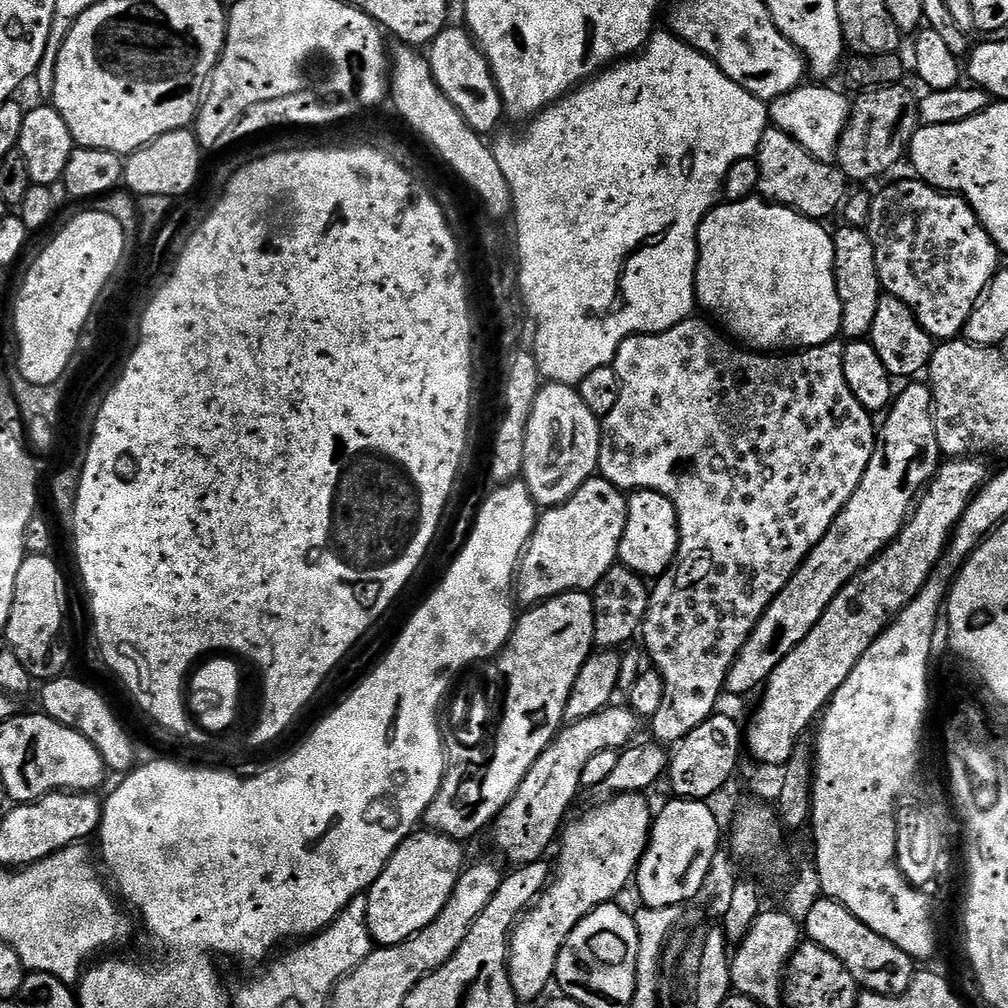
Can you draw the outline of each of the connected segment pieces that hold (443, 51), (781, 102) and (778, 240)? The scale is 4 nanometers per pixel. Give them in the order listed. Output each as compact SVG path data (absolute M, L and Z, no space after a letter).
M445 27L443 32L436 35L436 39L430 45L430 59L432 73L438 82L438 86L454 102L454 106L466 118L466 122L474 131L481 134L495 133L500 120L504 116L504 101L500 99L500 91L496 80L492 76L492 67L488 59L480 51L472 39L472 33L463 27Z
M808 82L792 92L771 101L770 120L778 130L790 134L802 150L814 154L818 162L836 164L836 143L840 141L848 116L852 113L849 97L843 91L835 92L820 82Z
M749 198L747 200L733 200L731 202L717 203L716 207L704 217L704 221L700 224L700 239L698 241L700 246L700 260L696 264L696 298L699 307L701 309L704 307L708 312L713 312L713 314L725 324L723 327L726 329L729 337L735 338L741 345L747 346L749 349L755 350L761 354L772 354L777 350L803 350L805 348L817 348L823 344L833 343L833 341L841 335L840 323L842 322L842 306L840 305L840 299L838 298L838 290L836 289L836 241L833 233L831 231L827 232L824 227L825 225L821 223L821 221L806 218L802 214L795 212L793 208L783 208L780 204L770 204L763 198Z

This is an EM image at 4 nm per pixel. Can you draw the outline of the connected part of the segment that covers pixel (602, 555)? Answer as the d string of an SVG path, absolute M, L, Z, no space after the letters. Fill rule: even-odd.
M593 478L557 504L560 505L549 512L539 513L532 541L524 549L518 565L518 600L521 605L535 606L564 592L595 589L620 555L628 513L628 496L621 489L603 478Z

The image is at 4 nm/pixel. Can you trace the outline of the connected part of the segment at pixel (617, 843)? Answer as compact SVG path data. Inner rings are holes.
M634 792L615 796L592 806L596 808L563 829L560 861L556 868L554 864L554 875L548 887L517 919L512 929L508 973L517 1000L536 1000L547 990L556 974L558 954L574 926L599 904L615 901L616 895L627 886L628 879L631 876L633 879L652 834L654 808L648 805L648 798Z

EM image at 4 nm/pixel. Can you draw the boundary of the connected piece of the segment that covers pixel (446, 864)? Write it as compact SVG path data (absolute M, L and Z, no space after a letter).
M413 834L407 840L401 842L398 850L390 858L390 862L382 870L382 874L375 880L372 887L368 889L368 928L372 931L372 939L377 945L384 946L389 942L400 944L409 940L416 933L421 932L446 906L448 899L456 888L457 873L448 872L448 868L460 870L465 867L464 848L465 845L459 840L445 838L439 834L428 834L424 844L428 848L420 848L419 835Z

